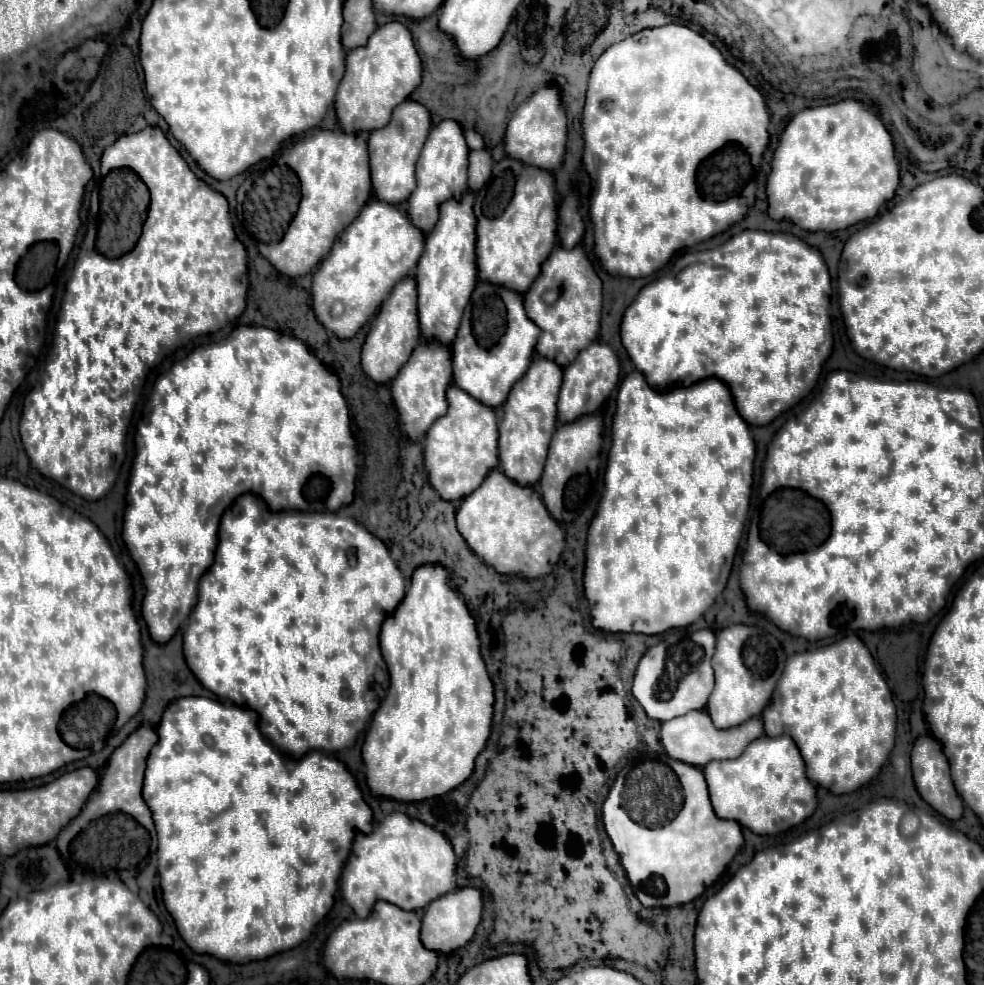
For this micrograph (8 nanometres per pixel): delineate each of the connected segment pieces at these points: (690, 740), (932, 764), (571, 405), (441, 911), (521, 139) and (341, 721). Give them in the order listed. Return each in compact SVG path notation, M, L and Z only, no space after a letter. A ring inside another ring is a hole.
M698 709L698 711L690 711L688 715L664 721L662 731L660 731L660 741L672 759L684 761L688 765L704 767L706 763L710 763L714 759L736 759L738 755L742 755L742 751L746 749L746 745L750 741L754 741L762 735L764 735L764 727L762 727L760 717L740 723L738 727L716 729L710 715L706 715L706 709Z
M922 735L916 739L914 749L912 749L912 775L914 775L914 783L916 783L916 789L922 795L922 799L926 803L930 803L938 813L942 813L948 819L958 819L962 815L964 803L952 783L950 767L944 757L942 743L938 739L934 739L932 735Z
M594 341L594 343L590 343L590 347L582 349L578 353L578 359L574 359L574 363L570 363L564 369L564 381L562 381L562 389L560 389L560 397L558 397L558 421L570 423L580 415L596 413L602 407L604 399L616 387L618 375L620 375L618 357L606 343Z
M462 887L434 899L434 903L430 903L430 907L424 909L422 943L428 949L440 951L440 953L450 953L466 945L480 923L480 911L482 911L482 891L476 887Z
M546 85L536 89L514 113L506 129L506 153L526 165L536 165L540 169L554 171L564 157L568 137L566 109L560 99L560 89L556 85Z
M244 493L240 495L224 513L220 523L220 541L216 549L214 565L202 575L200 589L198 589L198 603L192 609L188 617L188 625L184 631L184 657L192 673L200 679L200 683L216 693L222 699L228 699L240 707L248 707L258 713L260 717L260 731L264 737L268 737L282 753L300 757L306 751L318 749L318 751L342 751L346 747L352 747L360 731L366 727L366 723L372 719L374 711L380 707L382 699L388 691L388 671L386 663L382 659L380 647L378 647L378 633L382 621L398 607L406 593L407 583L396 561L390 557L388 547L374 537L370 531L366 531L360 523L356 523L352 517L340 517L338 513L304 513L304 511L270 511L266 507L266 501L260 495ZM356 547L358 551L358 563L356 567L348 563L348 549ZM350 689L350 697L342 697L342 691Z

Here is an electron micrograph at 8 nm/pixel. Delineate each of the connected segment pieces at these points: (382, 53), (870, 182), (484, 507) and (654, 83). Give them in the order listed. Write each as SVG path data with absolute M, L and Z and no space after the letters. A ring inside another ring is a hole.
M400 21L380 25L370 35L370 39L364 47L350 49L346 55L346 71L344 71L344 77L340 79L338 93L336 93L336 113L338 113L340 127L348 133L374 131L374 129L384 127L390 121L392 109L396 105L400 105L402 101L406 101L410 97L410 93L420 85L420 81L422 81L422 61L414 47L412 33Z
M844 99L830 105L810 107L792 117L786 125L772 159L766 195L772 219L788 219L806 231L840 231L872 219L878 209L894 197L900 183L900 167L894 155L894 141L882 119L862 101Z
M500 467L490 469L482 485L462 499L456 525L470 549L498 573L520 573L524 577L546 575L564 549L564 527L546 511L534 485L518 485Z
M670 23L662 27L652 27L652 29L642 29L640 33L626 37L620 43L614 43L604 51L598 61L594 63L594 69L590 73L588 81L588 93L586 93L586 105L584 105L584 117L582 117L582 127L584 127L584 165L586 171L592 177L592 191L590 191L590 209L592 209L592 223L594 223L594 237L596 237L596 255L602 261L604 269L612 275L624 275L624 277L648 277L662 269L668 259L684 249L692 247L696 243L702 243L718 233L724 233L728 227L734 223L742 221L748 209L756 201L756 183L750 173L756 173L756 161L763 156L768 143L770 143L770 109L766 105L766 99L762 93L736 69L732 67L724 55L718 51L718 47L708 41L704 35L692 31L686 25ZM726 143L740 144L750 155L752 167L740 169L740 167L724 167L724 159L718 155L718 151Z

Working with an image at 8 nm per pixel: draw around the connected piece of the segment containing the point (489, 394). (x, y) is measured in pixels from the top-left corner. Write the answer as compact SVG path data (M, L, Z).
M478 281L464 311L458 335L452 341L454 383L478 401L490 407L500 407L512 385L526 373L534 357L538 335L540 329L526 315L522 293L488 281Z

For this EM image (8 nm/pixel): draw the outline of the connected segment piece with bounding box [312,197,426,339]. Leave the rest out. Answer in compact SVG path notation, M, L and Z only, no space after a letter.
M372 197L354 223L342 231L312 277L312 299L318 321L340 339L352 337L380 309L392 287L416 267L424 239L424 231L410 223L404 207Z

